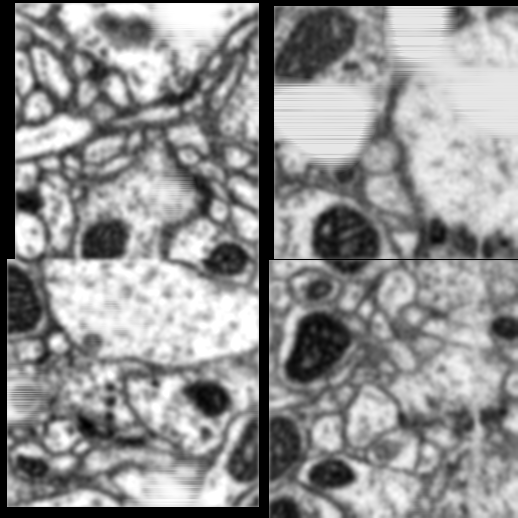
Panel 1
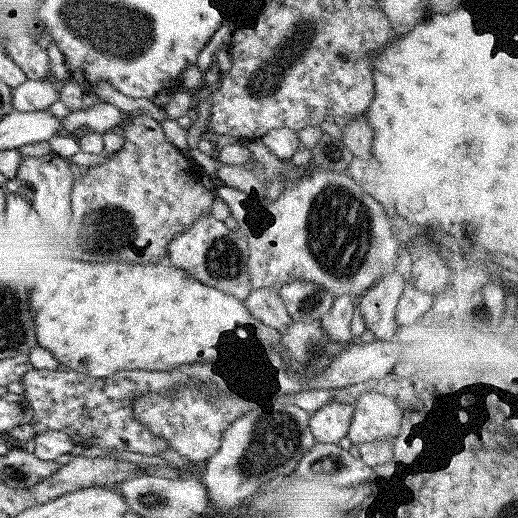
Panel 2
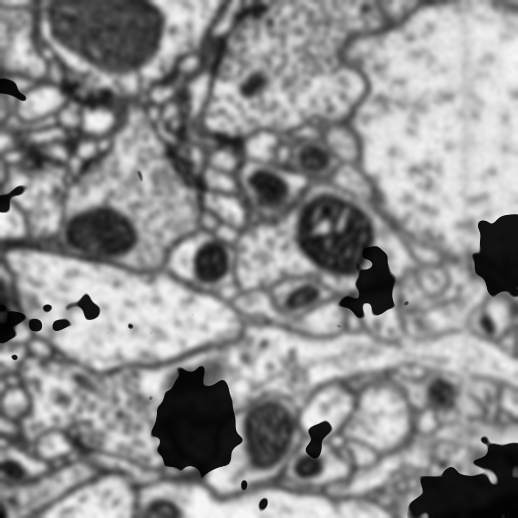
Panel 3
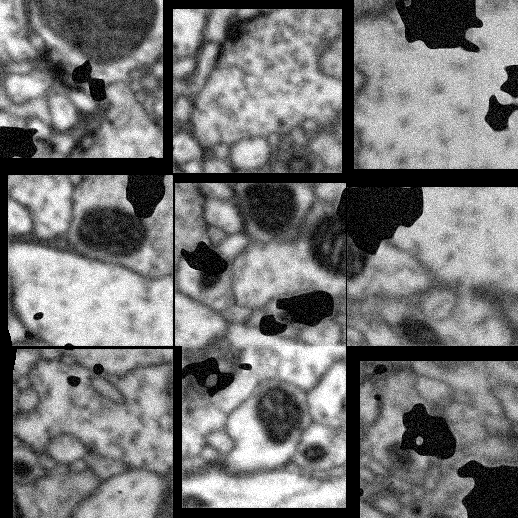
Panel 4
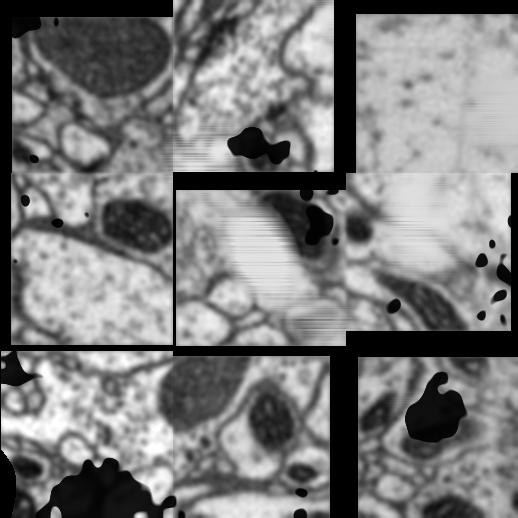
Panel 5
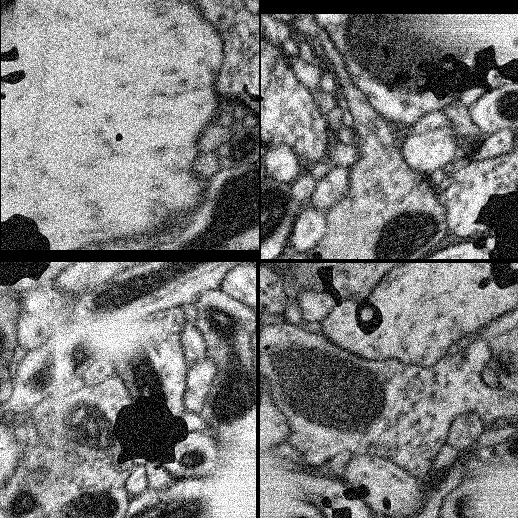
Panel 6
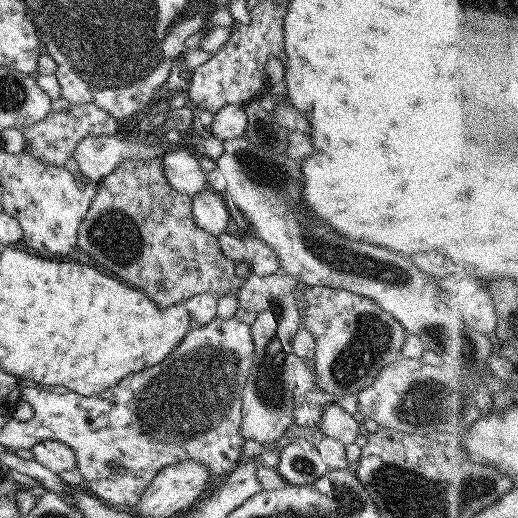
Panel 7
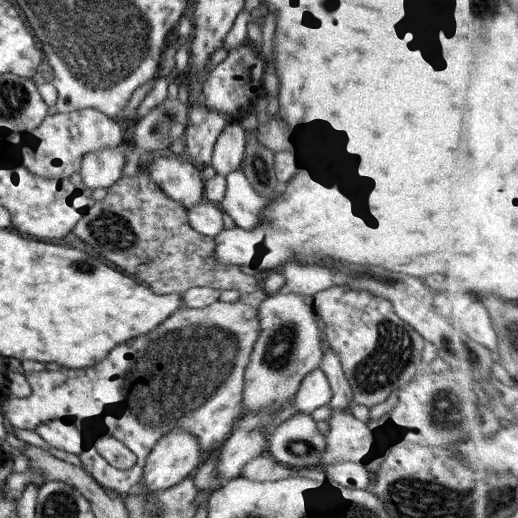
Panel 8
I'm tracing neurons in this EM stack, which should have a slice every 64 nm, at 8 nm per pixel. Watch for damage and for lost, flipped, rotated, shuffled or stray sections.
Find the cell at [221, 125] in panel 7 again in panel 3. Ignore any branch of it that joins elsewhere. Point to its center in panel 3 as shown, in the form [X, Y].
[260, 146]

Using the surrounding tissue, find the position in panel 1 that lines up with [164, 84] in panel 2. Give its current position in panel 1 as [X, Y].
[176, 82]

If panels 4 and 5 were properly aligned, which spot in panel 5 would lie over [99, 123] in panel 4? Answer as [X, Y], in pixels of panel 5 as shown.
[108, 152]

